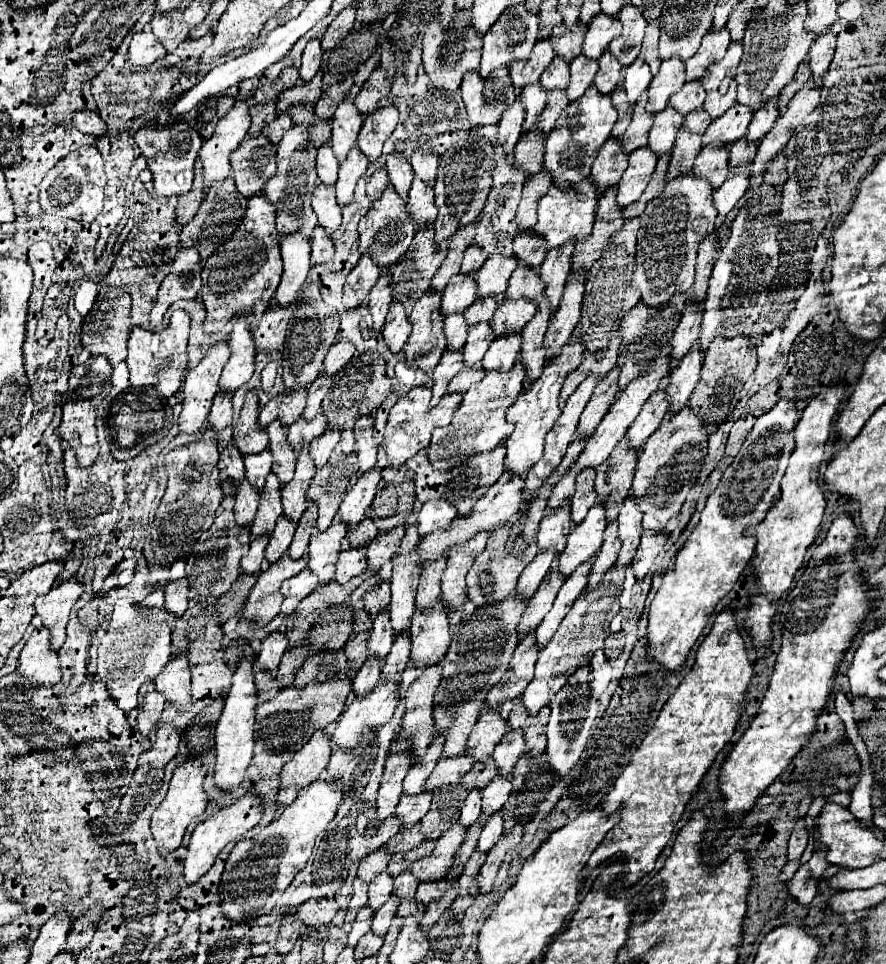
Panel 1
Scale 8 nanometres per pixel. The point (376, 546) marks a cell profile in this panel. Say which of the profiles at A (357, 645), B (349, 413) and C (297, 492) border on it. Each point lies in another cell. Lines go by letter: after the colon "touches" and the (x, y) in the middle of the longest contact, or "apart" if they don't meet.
A: apart
B: apart
C: apart

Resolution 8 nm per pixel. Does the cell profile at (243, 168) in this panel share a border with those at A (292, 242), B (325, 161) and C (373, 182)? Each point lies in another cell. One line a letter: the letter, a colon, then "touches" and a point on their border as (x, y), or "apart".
A: apart
B: apart
C: apart

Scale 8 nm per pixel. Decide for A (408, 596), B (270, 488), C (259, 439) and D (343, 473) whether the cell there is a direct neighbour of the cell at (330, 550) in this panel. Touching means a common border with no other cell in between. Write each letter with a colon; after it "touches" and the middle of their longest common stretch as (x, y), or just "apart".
A: apart
B: apart
C: apart
D: touches (327, 527)

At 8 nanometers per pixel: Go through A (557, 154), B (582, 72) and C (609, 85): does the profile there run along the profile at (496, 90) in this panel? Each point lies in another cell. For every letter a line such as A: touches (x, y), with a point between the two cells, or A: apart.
A: apart
B: apart
C: apart

